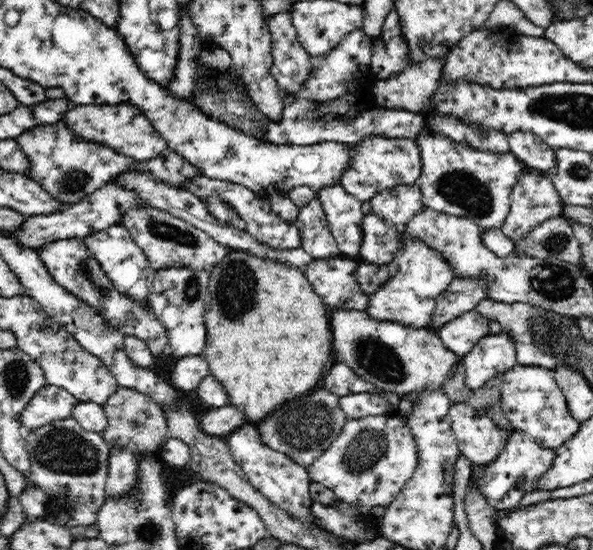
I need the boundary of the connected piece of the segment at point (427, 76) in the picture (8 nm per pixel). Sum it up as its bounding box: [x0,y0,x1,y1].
[373,58,444,113]

